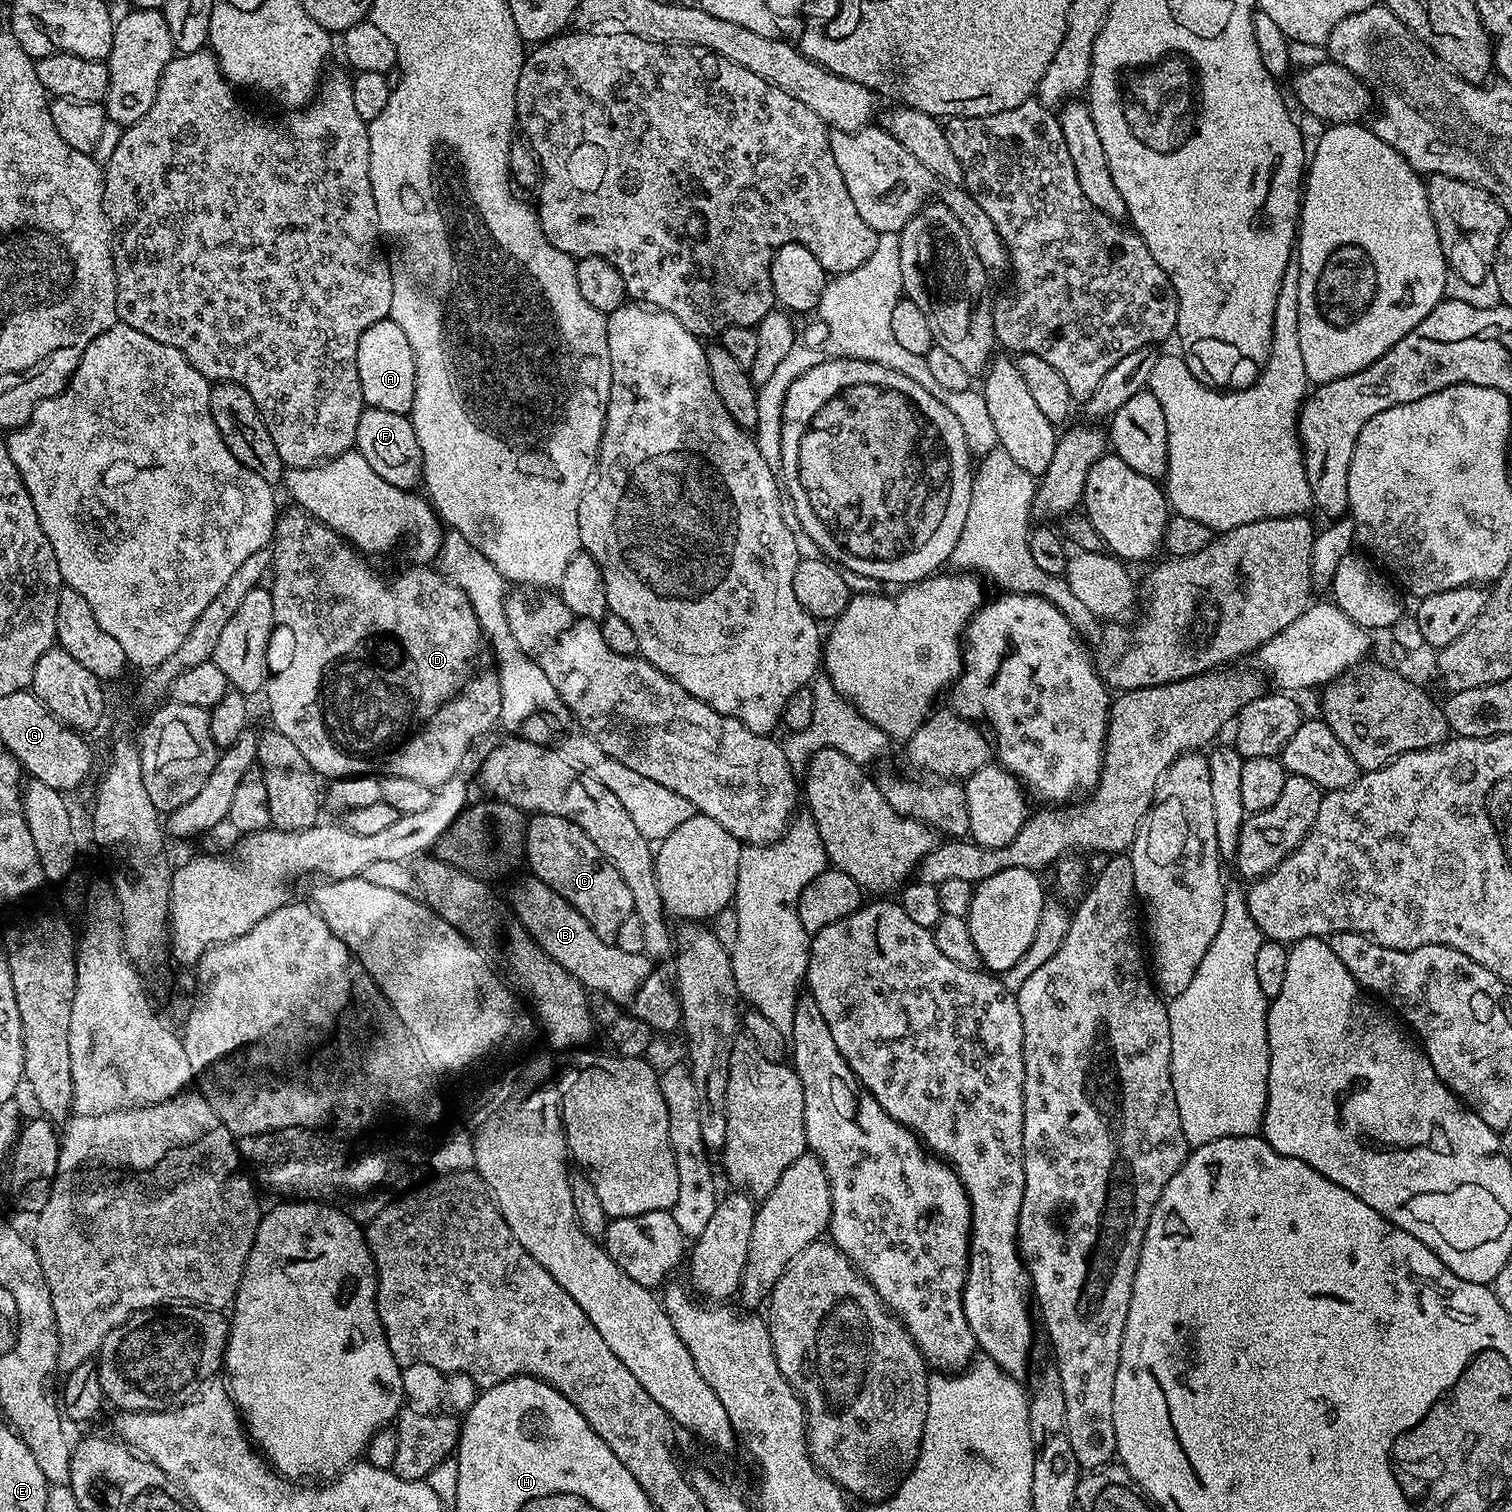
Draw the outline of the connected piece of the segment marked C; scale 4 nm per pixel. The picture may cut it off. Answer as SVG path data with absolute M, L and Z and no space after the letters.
M554 814L533 815L524 830L524 855L526 864L532 867L529 868L531 875L562 894L562 898L566 898L566 902L590 922L594 934L598 934L602 942L616 942L622 922L634 914L630 889L626 882L622 882L622 874L614 870L612 863L600 853L594 842L590 842L590 838L586 838L577 824Z

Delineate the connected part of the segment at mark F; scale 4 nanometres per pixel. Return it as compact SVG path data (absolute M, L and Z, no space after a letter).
M365 407L358 418L354 448L362 454L362 458L366 458L366 462L370 462L372 469L382 474L382 478L386 478L386 482L390 482L392 486L412 490L421 483L424 470L422 450L418 446L418 438L408 416L393 414L390 410Z

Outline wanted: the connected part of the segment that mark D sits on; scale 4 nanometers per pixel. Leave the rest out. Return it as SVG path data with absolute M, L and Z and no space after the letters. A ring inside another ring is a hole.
M288 506L288 509L281 511L276 518L276 531L274 539L270 545L272 550L272 567L270 569L270 591L274 598L274 627L270 634L270 646L268 647L268 679L266 681L266 693L268 692L268 712L272 715L271 727L280 732L294 746L298 746L298 751L306 757L306 762L316 771L321 778L339 778L342 776L359 776L361 774L379 774L381 777L397 776L398 778L411 778L414 782L422 782L422 786L430 789L441 788L451 776L457 775L461 771L460 767L464 764L464 755L468 752L468 747L475 742L479 736L484 736L492 727L500 724L500 711L502 710L502 690L500 689L500 673L496 658L492 650L488 637L484 635L482 626L470 606L470 598L451 580L447 579L443 572L432 566L416 566L420 568L408 568L401 576L396 576L392 581L383 580L370 565L367 564L365 557L357 549L353 548L344 537L339 536L334 530L327 528L318 518L314 518L305 512L304 509L295 506Z

